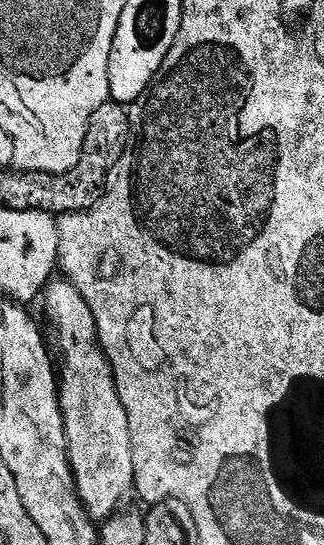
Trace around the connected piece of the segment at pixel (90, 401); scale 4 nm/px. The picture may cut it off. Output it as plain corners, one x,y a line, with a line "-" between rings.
54,280
51,317
59,317
59,330
53,334
63,356
63,369
61,365
57,373
59,406
65,419
67,454
75,473
75,485
92,518
112,518
135,488
129,415
119,398
115,371
107,355
100,352
95,329
91,329
91,313
79,301
79,293
75,293
69,280

